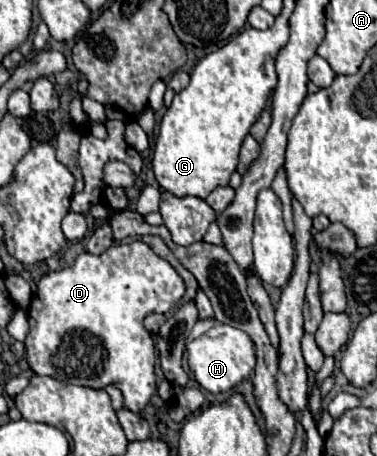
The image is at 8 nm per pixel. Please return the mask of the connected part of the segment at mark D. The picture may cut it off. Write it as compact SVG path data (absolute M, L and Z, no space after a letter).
M134 241L128 245L114 245L102 255L82 253L72 267L48 273L38 281L38 291L28 309L30 333L24 341L26 359L34 373L48 375L72 385L102 389L108 383L116 385L124 395L124 407L138 413L146 407L156 391L156 347L152 335L144 329L142 321L148 313L166 313L184 295L182 277L160 259L148 245Z

